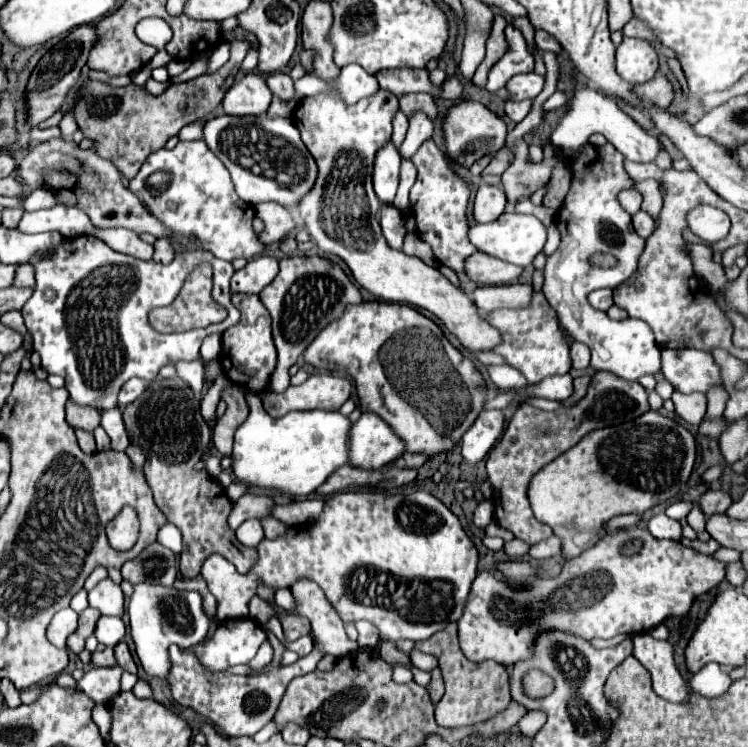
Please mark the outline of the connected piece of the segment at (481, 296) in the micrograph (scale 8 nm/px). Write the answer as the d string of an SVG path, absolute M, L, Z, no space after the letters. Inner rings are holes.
M498 285L498 287L478 287L470 297L480 313L490 313L500 307L526 307L530 303L530 285Z

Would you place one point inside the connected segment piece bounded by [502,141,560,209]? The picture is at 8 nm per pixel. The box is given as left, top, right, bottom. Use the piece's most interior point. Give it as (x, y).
(526, 177)

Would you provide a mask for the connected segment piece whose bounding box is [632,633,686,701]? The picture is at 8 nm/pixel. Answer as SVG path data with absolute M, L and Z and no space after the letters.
M638 633L632 641L632 655L650 671L654 691L668 701L682 701L686 697L686 683L676 669L672 645L668 641L656 641L650 633Z

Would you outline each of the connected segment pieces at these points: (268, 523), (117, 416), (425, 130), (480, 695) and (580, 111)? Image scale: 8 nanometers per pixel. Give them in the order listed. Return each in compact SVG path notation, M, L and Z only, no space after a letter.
M262 517L260 519L260 523L262 523L262 527L264 527L264 533L266 533L266 537L278 537L278 535L282 535L288 527L282 523L282 521L278 521L278 519L274 519L274 517Z
M120 409L104 411L102 413L102 427L112 441L112 449L114 451L126 451L126 447L130 445L130 439L128 439L128 433L124 429L124 423L122 423Z
M420 113L416 117L410 117L408 135L406 135L406 139L404 139L402 147L400 147L402 157L410 161L412 155L416 153L416 149L420 149L420 143L424 143L424 141L428 141L432 137L432 129L434 129L434 125L432 125L432 121L428 117L424 119L424 115L420 115Z
M458 623L446 625L446 629L438 631L426 641L416 643L418 651L430 653L438 657L438 667L442 669L446 691L440 703L436 705L436 723L440 727L470 727L484 721L490 721L504 709L508 709L512 697L508 689L508 673L506 667L496 661L468 661L458 645Z
M576 83L576 91L574 97L570 101L570 111L564 115L562 123L554 129L550 141L562 149L562 153L566 153L566 161L576 155L588 141L590 135L594 133L602 133L626 159L636 161L636 163L654 163L654 159L658 157L662 145L656 137L652 137L646 129L642 129L632 117L628 117L622 109L618 109L616 101L596 93L592 87L588 85L578 85Z

